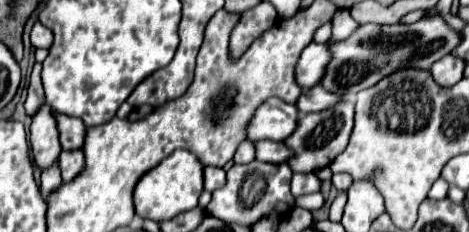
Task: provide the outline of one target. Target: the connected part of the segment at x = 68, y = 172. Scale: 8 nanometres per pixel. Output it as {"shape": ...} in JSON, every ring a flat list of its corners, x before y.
{"shape":[[80,149,62,151,60,153,60,169,62,169,64,183,72,181,72,177,78,177,80,171,84,171,84,153]]}

